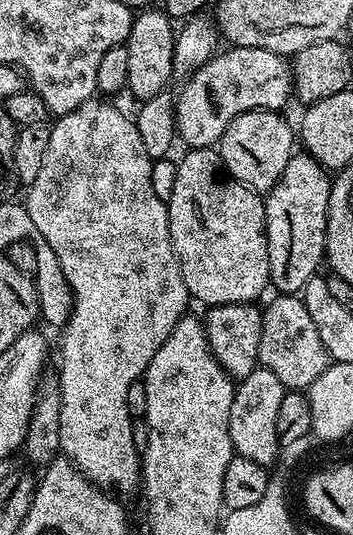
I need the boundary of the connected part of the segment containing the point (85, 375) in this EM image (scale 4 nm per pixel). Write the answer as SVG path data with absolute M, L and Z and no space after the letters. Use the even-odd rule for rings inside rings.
M94 98L88 100L83 106L71 110L66 116L56 117L55 123L51 127L51 143L47 146L47 155L43 157L43 170L39 170L39 178L35 178L35 182L28 185L29 197L24 197L23 200L25 209L31 214L34 233L40 239L46 240L51 246L51 250L55 250L55 258L59 258L59 266L63 266L63 274L74 294L73 310L69 313L69 323L63 332L65 337L61 340L61 372L59 371L61 452L64 459L71 461L94 484L106 490L113 490L117 484L118 493L129 492L133 487L138 487L141 479L142 457L133 441L134 417L129 416L127 410L128 387L137 382L139 378L144 377L145 368L151 362L151 358L155 358L155 350L159 350L159 346L163 346L163 342L171 334L171 330L175 330L181 317L186 315L185 303L190 303L191 300L187 286L183 282L181 264L173 252L166 201L157 197L155 189L151 187L152 165L153 161L150 160L147 150L143 150L143 141L139 138L136 123L130 117L128 120L108 99Z

